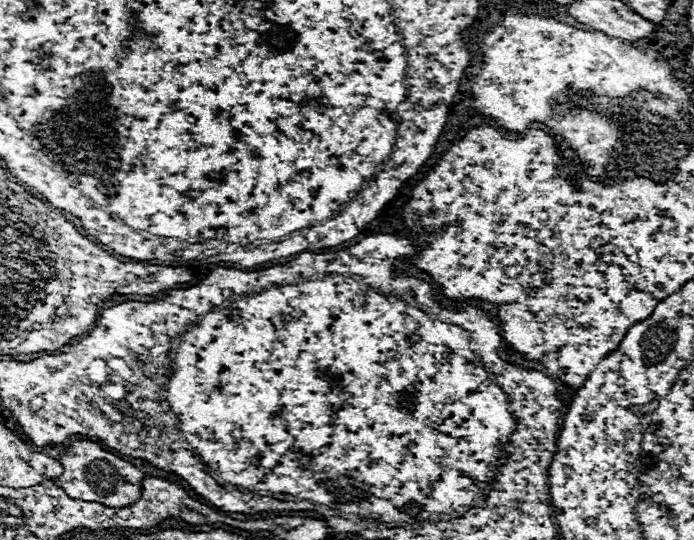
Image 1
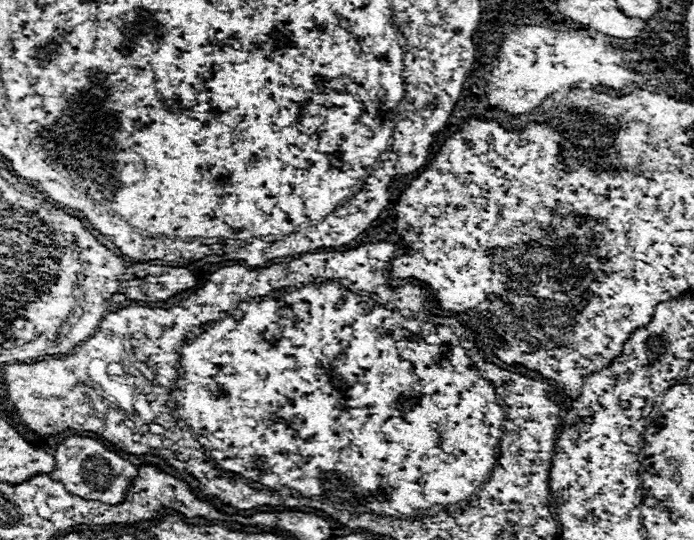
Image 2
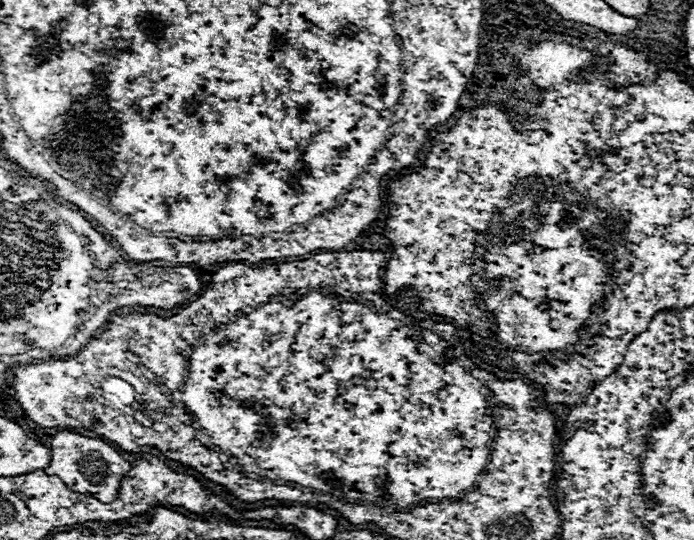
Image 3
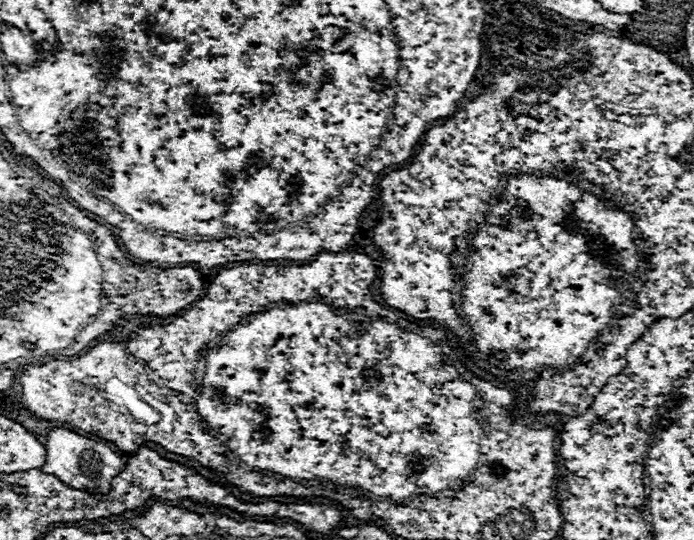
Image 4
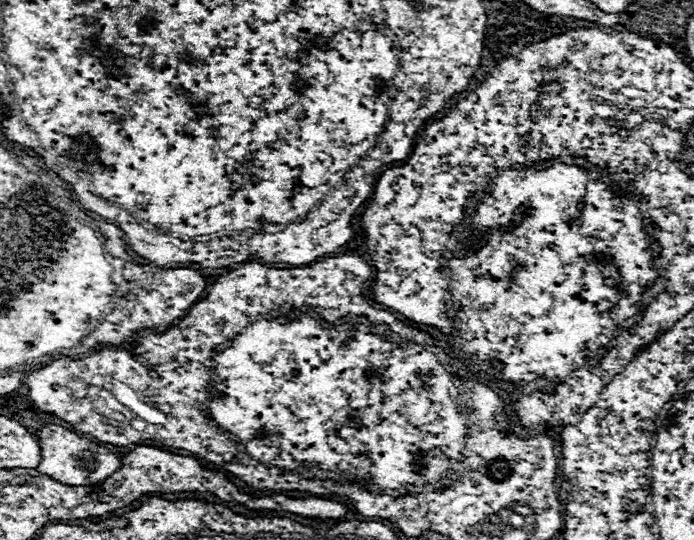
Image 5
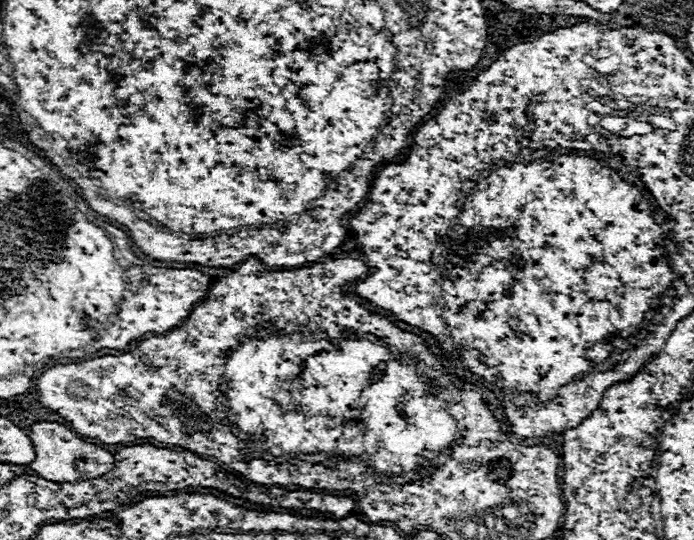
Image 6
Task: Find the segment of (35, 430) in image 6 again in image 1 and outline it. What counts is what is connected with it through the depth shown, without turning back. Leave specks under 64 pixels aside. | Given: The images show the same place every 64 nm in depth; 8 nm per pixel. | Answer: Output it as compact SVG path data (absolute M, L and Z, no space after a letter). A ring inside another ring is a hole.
M74 440L68 446L68 450L62 454L60 462L64 466L64 474L54 482L58 484L58 488L62 488L74 500L100 502L110 508L126 508L140 500L144 474L134 464L114 456L112 452L102 450L102 446L98 442Z

